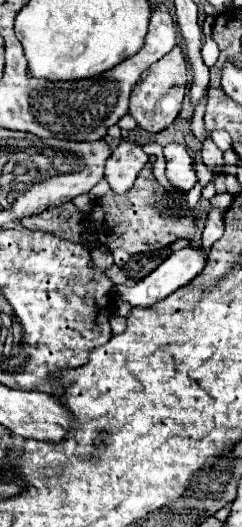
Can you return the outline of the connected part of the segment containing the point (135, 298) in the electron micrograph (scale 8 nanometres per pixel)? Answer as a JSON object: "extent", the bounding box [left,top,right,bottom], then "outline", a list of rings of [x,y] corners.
{"extent":[115,239,206,307],"outline":[[[194,239],[194,241],[190,243],[190,247],[184,247],[184,249],[180,249],[180,251],[174,251],[162,265],[158,265],[148,277],[144,277],[144,279],[138,281],[136,285],[118,285],[115,288],[116,298],[132,303],[132,305],[136,305],[136,307],[150,307],[150,305],[162,301],[164,297],[168,297],[168,295],[174,293],[176,289],[188,285],[188,283],[204,269],[206,255],[202,253],[200,247],[202,247],[202,241],[200,241],[200,239]]]}

